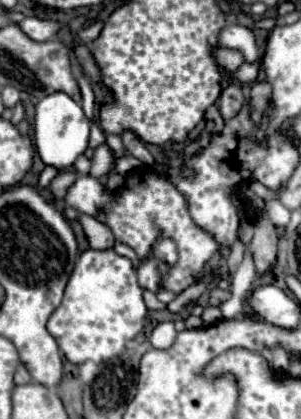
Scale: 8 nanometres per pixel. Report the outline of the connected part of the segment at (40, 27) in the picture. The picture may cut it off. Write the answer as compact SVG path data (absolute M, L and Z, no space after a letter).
M27 17L19 23L19 27L33 39L33 41L49 41L61 31L61 23L57 19L39 19Z

